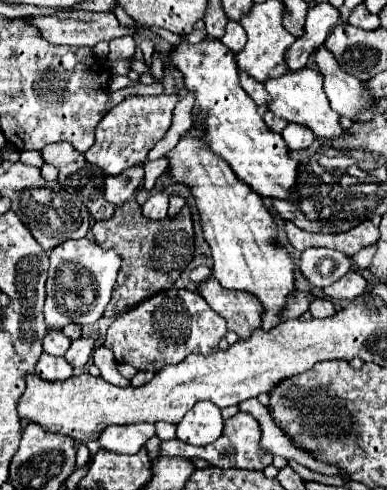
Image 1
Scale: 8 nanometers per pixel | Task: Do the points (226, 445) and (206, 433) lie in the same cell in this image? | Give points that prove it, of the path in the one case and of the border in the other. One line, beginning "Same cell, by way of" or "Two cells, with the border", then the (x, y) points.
Two cells, with the border (212, 443), (214, 443), (214, 441), (217, 441), (220, 438), (220, 435), (223, 431), (225, 420)

